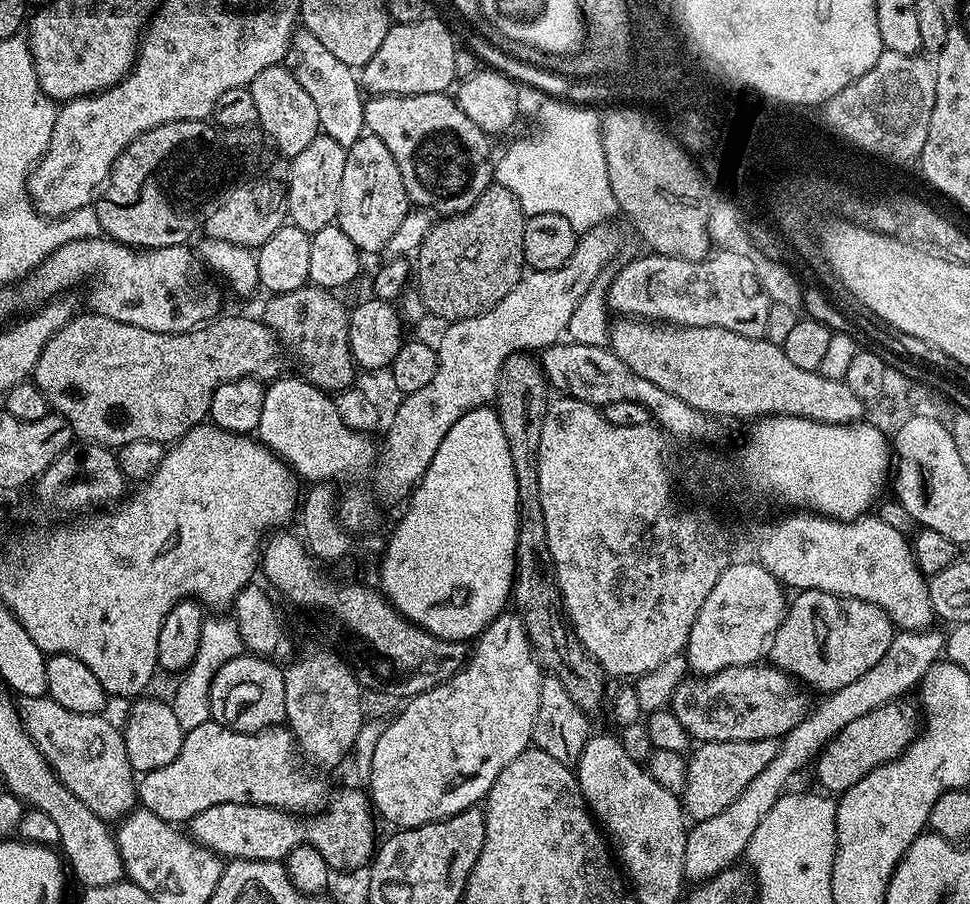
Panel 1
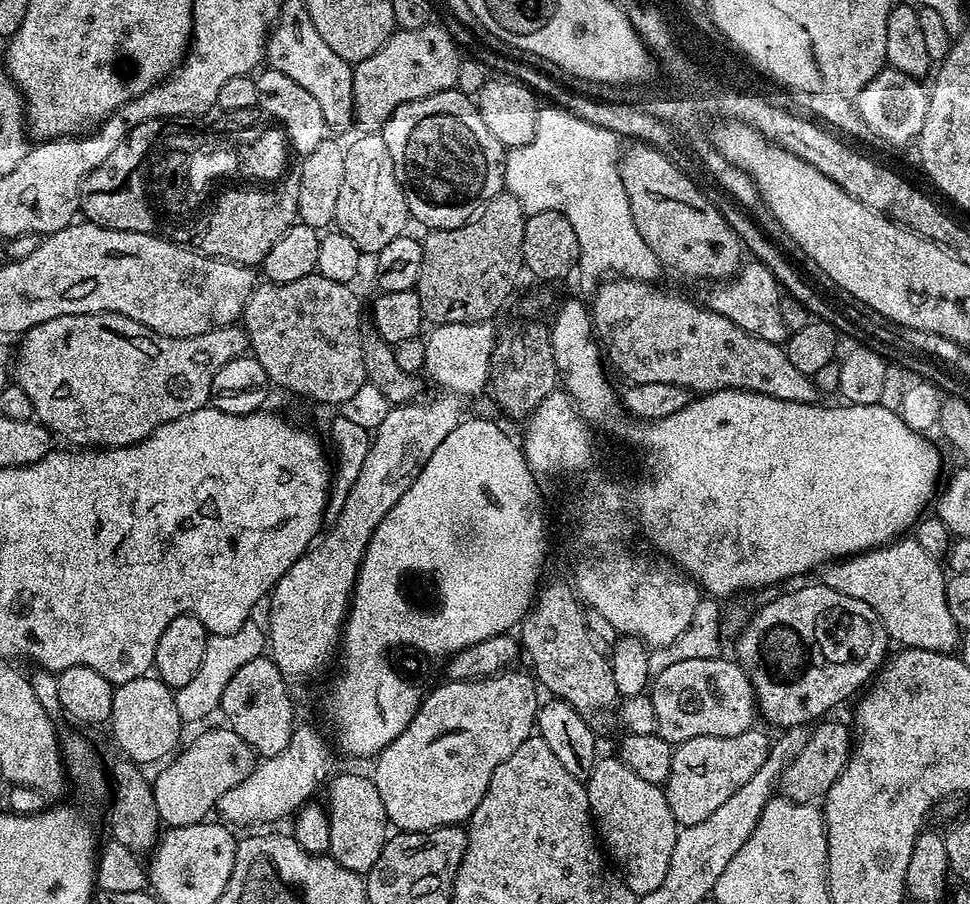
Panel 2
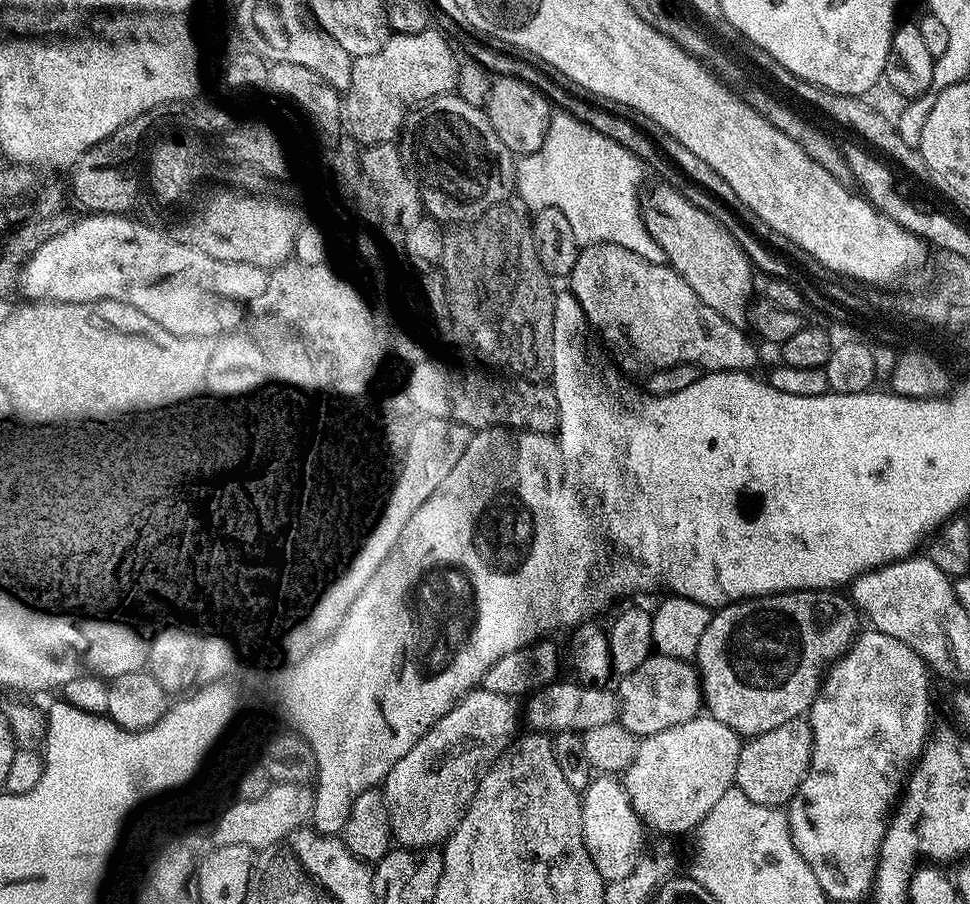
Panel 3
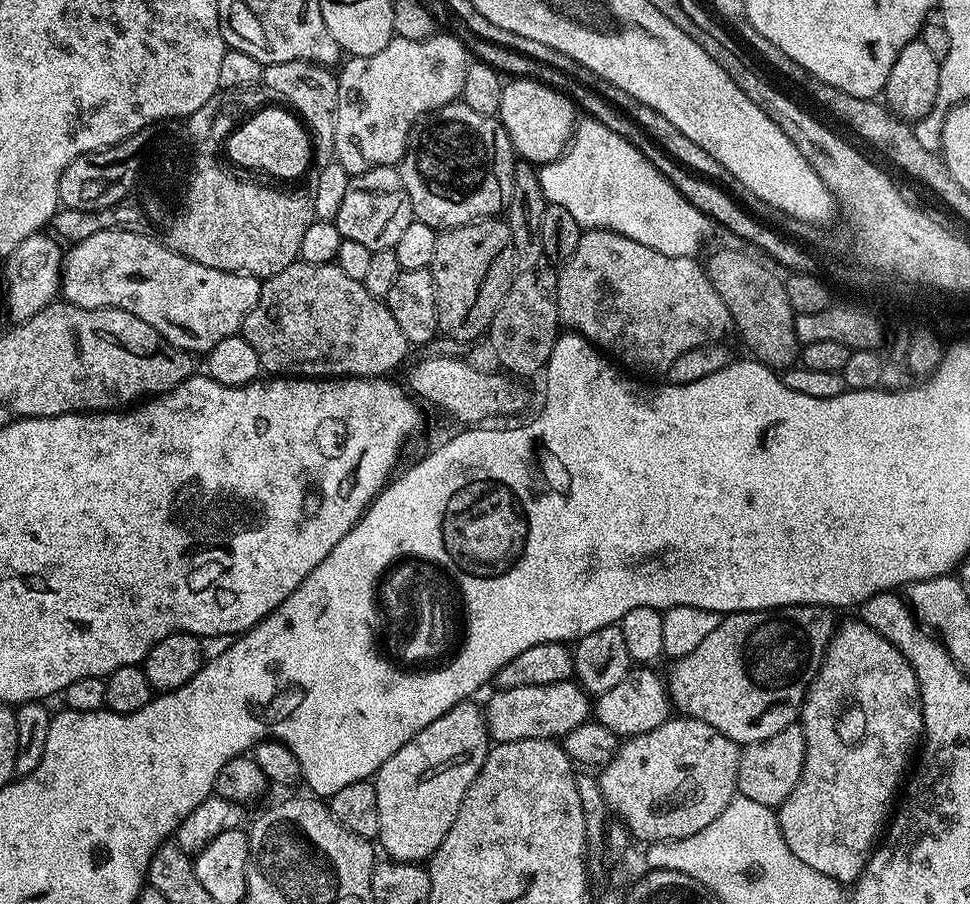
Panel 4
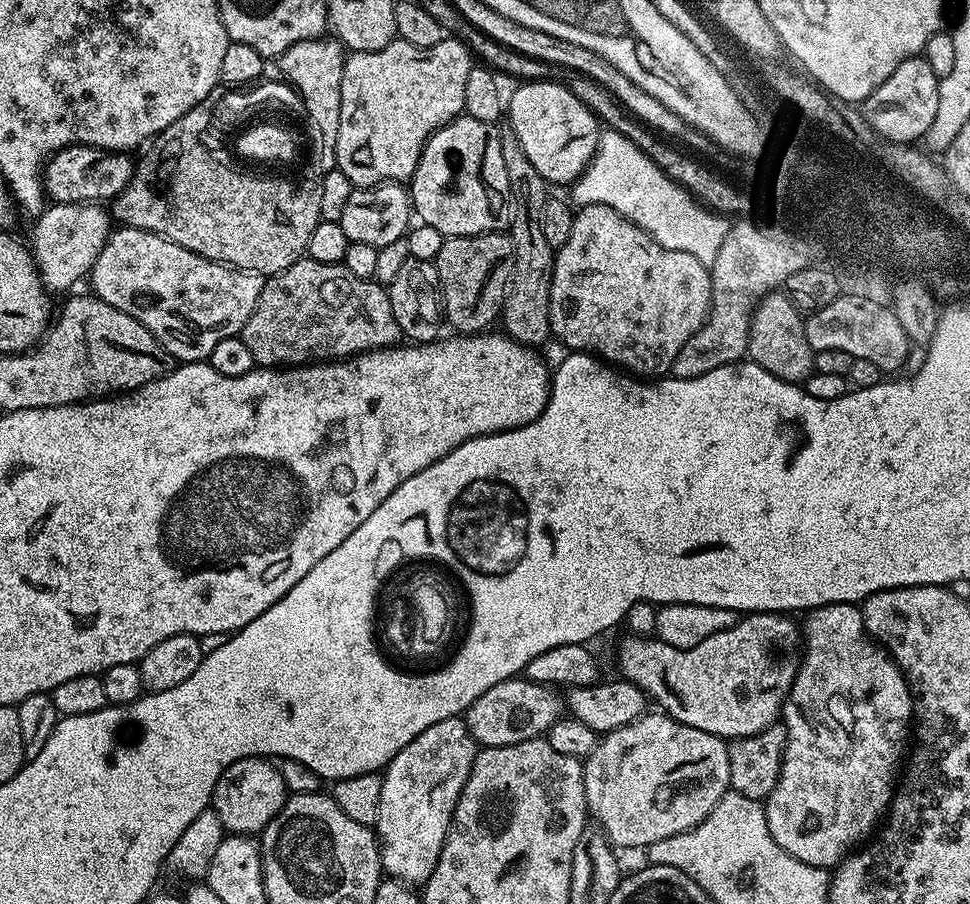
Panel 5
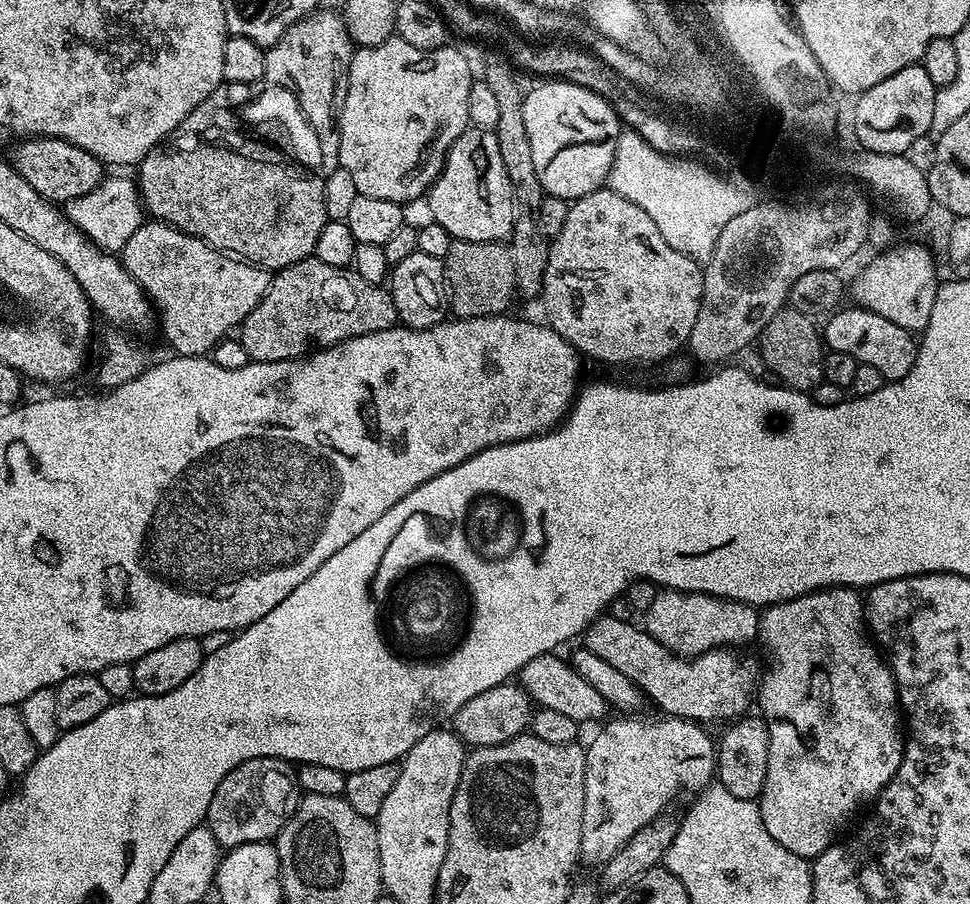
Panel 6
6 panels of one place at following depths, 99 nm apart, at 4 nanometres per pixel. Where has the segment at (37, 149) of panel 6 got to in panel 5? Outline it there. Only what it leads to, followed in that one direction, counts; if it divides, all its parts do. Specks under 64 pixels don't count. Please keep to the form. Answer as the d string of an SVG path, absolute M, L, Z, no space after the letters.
M72 144L49 156L42 169L44 190L47 199L58 204L111 202L127 187L133 167L134 160L129 153L105 152L102 148Z

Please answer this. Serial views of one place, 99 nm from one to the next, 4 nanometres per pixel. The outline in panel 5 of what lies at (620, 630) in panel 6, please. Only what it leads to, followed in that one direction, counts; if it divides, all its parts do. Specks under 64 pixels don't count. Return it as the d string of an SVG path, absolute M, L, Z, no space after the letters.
M754 612L744 614L737 619L735 624L728 628L724 628L721 632L710 634L710 638L702 638L702 642L698 642L692 648L679 648L673 644L668 644L665 640L659 638L649 638L644 634L628 634L625 640L621 642L620 649L616 652L616 660L620 663L619 675L623 679L628 680L644 691L644 695L648 697L653 705L657 704L659 711L665 716L672 716L678 722L682 722L686 726L694 726L694 730L706 730L706 734L714 734L725 742L741 740L747 736L758 734L762 730L766 730L770 725L777 723L781 719L784 711L784 701L788 699L788 691L792 689L794 678L800 669L802 659L802 628L799 623L795 624L793 617L788 614L779 612Z

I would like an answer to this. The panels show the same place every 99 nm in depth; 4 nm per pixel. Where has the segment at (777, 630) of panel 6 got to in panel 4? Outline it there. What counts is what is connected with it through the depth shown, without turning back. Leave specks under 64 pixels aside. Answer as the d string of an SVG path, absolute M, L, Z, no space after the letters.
M859 618L845 624L843 621L832 635L824 661L804 696L798 723L804 727L806 758L798 786L794 786L790 798L778 809L782 838L786 838L786 846L810 870L834 878L841 886L855 885L889 823L894 808L891 800L897 799L910 761L924 736L918 678L914 678L910 662L882 634Z

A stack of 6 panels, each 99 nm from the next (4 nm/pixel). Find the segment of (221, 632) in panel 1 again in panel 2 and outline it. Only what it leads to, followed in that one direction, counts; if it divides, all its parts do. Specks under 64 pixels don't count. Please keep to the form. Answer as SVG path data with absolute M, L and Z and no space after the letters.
M250 618L232 635L209 635L205 657L202 658L202 666L193 681L175 691L175 705L183 723L198 722L216 712L220 707L221 694L230 682L234 674L246 666L247 662L263 655L267 649L267 635L265 629Z

